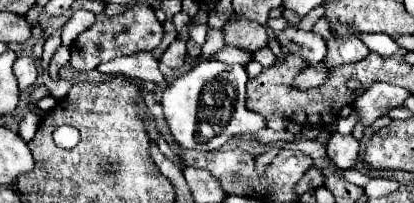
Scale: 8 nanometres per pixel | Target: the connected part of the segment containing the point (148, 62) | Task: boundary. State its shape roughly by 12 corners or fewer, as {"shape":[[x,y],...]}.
{"shape":[[153,50],[121,56],[96,68],[125,76],[163,84]]}

